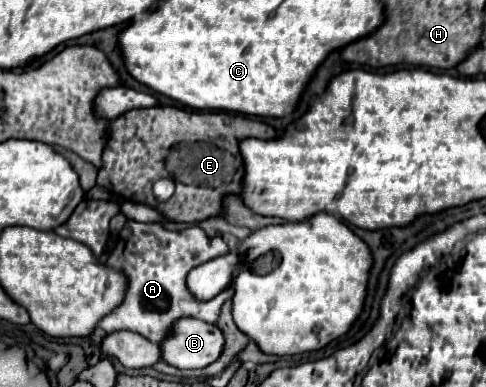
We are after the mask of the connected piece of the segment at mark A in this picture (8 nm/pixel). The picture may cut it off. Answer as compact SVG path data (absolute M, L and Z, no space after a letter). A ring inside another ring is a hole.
M128 220L120 230L120 240L122 250L114 252L106 260L106 266L120 270L126 276L128 286L120 306L116 306L112 314L106 314L98 322L104 332L132 330L142 334L150 342L160 342L168 334L170 326L182 316L194 316L212 324L216 322L220 306L232 296L232 290L218 294L218 298L210 302L194 302L192 294L186 290L186 274L192 268L230 252L220 236L210 238L198 226L188 226L184 230L174 232L164 228L160 222ZM182 302L192 302L192 310L182 310Z

